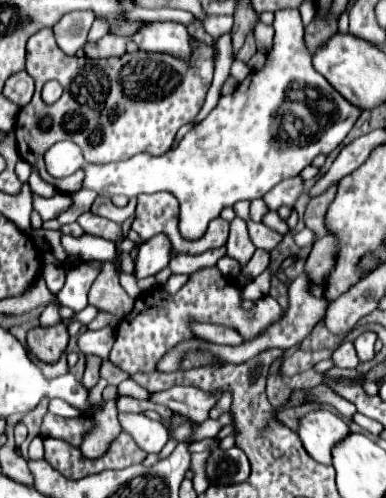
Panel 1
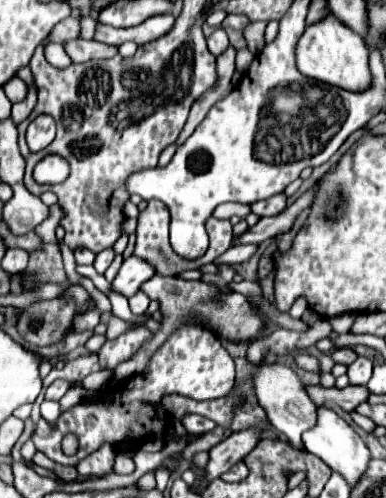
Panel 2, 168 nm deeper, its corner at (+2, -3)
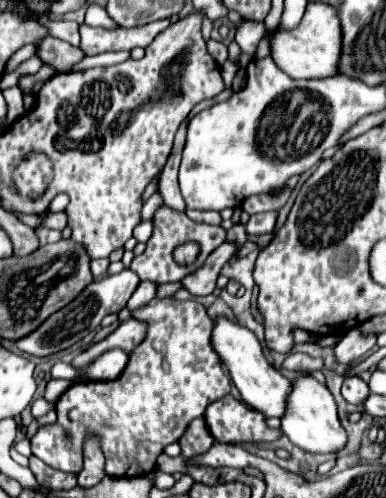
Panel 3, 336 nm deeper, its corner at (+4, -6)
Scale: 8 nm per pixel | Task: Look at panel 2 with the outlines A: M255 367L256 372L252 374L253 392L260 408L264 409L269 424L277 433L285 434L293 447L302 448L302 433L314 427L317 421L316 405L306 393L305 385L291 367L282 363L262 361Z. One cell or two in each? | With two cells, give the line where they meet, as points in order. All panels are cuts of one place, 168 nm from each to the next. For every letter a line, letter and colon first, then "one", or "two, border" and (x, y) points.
A: one

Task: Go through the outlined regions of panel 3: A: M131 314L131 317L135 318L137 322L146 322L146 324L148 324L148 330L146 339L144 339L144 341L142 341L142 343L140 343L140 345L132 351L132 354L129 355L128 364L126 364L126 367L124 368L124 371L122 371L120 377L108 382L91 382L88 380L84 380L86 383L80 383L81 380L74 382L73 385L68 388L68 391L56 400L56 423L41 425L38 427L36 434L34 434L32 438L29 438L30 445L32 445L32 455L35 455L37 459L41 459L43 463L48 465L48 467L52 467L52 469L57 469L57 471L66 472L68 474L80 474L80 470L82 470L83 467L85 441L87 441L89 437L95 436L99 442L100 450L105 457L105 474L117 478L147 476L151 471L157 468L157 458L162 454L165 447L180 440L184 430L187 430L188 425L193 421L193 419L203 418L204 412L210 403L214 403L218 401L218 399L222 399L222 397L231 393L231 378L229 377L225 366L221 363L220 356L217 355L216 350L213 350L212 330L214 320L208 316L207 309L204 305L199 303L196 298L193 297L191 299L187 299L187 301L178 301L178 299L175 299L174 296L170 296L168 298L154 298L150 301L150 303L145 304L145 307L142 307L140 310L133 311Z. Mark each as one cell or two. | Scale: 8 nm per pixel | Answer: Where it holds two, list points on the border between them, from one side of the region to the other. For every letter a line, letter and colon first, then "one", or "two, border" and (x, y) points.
A: one

